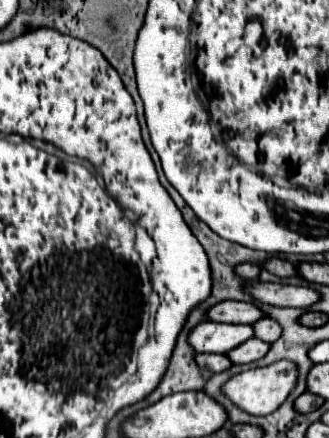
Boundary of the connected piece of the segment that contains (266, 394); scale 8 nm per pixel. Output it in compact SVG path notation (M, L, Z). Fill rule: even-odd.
M284 359L284 361L276 361L272 365L266 365L266 367L256 367L256 369L250 369L250 371L234 375L224 385L224 393L240 409L244 409L250 415L268 415L268 413L276 411L288 399L288 395L296 387L296 381L298 381L298 367L296 367L296 363Z

